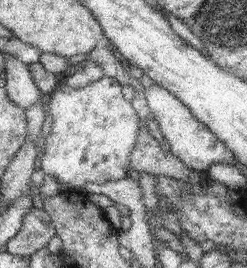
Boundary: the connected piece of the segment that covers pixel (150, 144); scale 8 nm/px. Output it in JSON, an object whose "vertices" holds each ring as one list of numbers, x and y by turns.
{"vertices":[[130,97,130,101,140,117,140,131,130,158,130,170,137,171,140,177,141,173,146,173,155,177,168,176,169,178,182,179,188,183,196,183,196,185,207,183,210,178,207,173,196,173,179,157,162,151,162,147,149,135,146,116,151,110,147,99]]}

